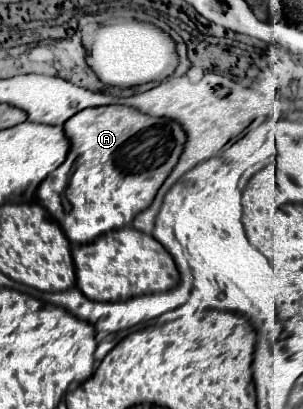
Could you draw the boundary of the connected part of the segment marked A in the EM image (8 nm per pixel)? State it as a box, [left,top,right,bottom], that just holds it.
[36,106,186,244]

